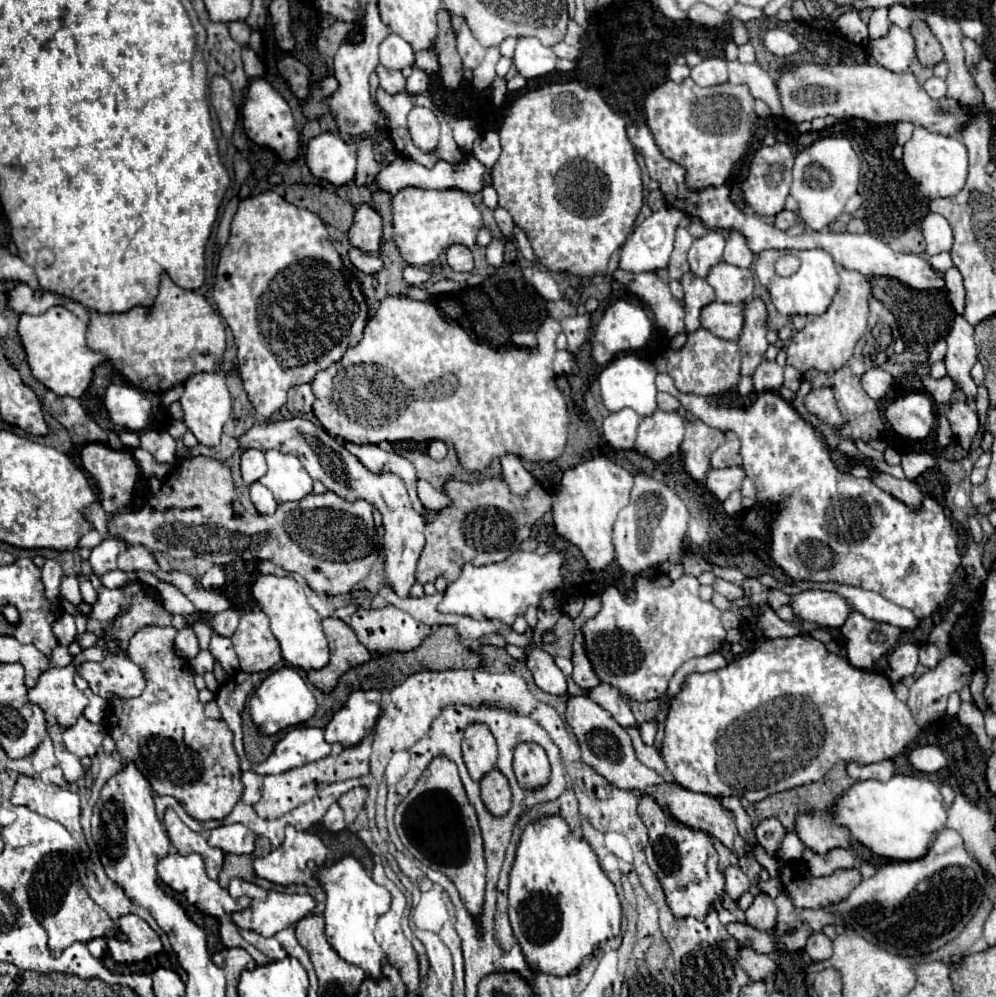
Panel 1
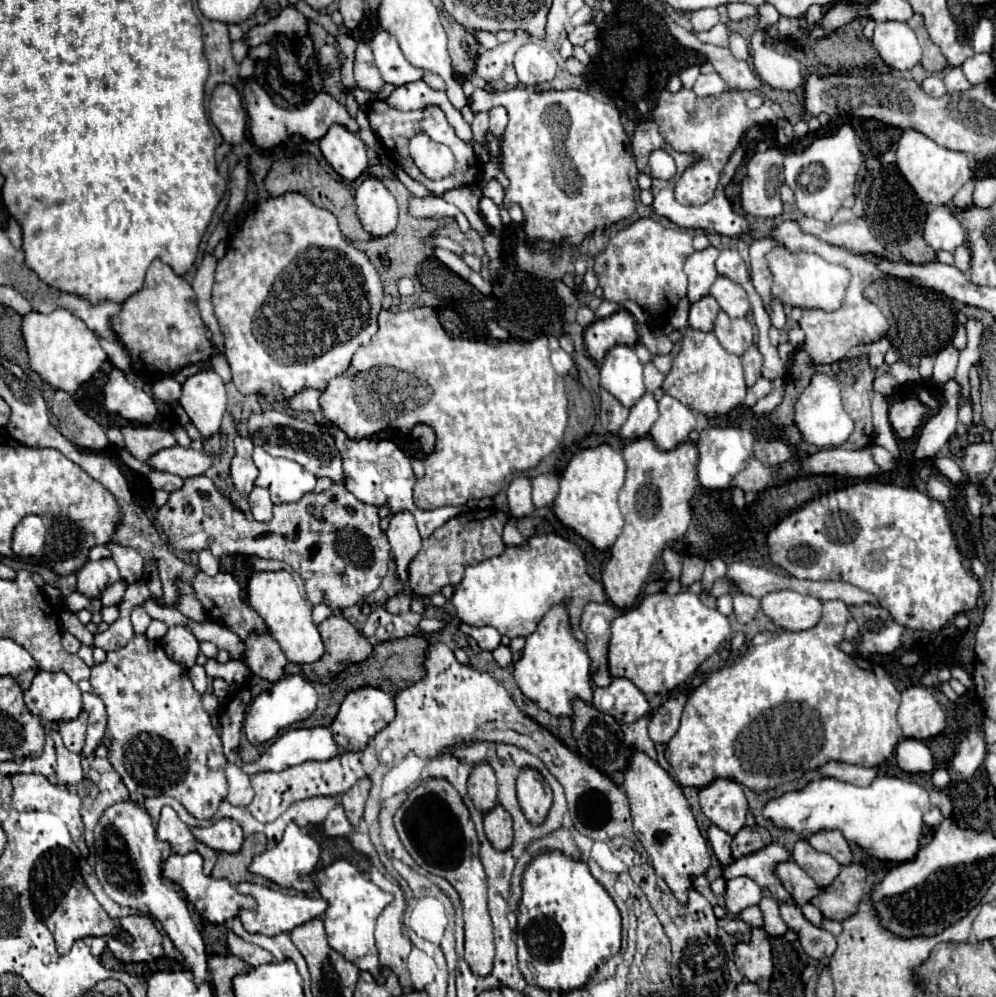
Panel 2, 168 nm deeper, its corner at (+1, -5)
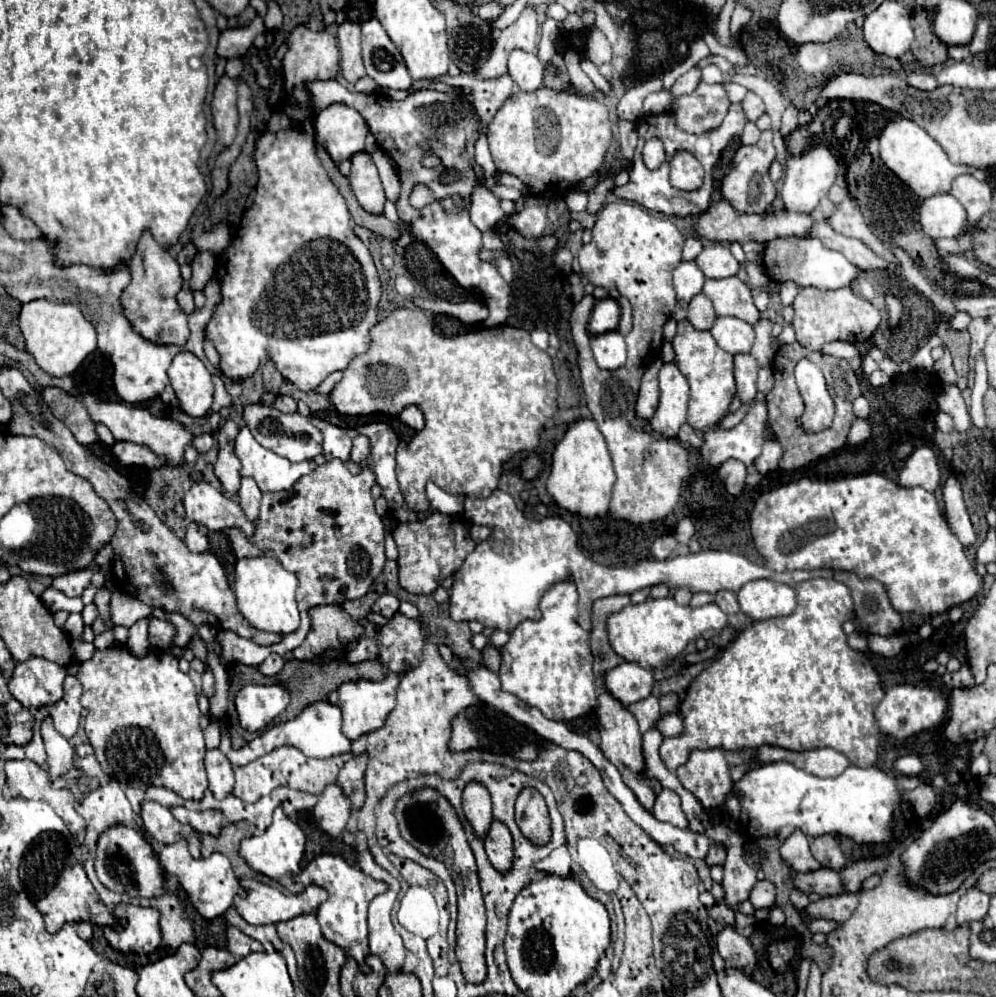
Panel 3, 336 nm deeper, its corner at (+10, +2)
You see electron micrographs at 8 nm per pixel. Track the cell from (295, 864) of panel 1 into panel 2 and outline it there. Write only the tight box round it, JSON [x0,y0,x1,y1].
[250,823,320,889]

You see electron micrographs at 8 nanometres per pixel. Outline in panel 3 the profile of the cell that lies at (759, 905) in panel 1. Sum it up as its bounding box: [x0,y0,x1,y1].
[717,926,757,976]

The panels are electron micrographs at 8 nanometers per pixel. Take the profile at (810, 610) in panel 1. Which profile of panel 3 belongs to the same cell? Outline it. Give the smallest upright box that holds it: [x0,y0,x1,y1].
[737,580,797,620]

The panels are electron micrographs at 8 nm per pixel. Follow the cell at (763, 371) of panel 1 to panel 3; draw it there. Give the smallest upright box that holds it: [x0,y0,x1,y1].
[695,244,739,278]

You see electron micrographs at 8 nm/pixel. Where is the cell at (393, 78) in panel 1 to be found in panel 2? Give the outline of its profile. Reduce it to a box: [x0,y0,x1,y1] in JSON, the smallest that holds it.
[354,41,384,91]

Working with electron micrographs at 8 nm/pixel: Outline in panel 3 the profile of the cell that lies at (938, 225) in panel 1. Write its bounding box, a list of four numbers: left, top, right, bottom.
[919,194,967,238]

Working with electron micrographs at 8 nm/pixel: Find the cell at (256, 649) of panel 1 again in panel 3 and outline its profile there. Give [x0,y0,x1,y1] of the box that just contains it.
[257,654,285,676]

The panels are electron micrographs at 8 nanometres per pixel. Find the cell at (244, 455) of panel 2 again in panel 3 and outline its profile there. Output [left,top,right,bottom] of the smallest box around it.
[215,420,241,492]

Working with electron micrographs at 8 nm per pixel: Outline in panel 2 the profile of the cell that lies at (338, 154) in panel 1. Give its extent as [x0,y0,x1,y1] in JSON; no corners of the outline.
[320,123,368,181]

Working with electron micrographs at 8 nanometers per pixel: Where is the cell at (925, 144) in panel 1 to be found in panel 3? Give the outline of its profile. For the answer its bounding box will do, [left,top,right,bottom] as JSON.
[879,118,975,198]

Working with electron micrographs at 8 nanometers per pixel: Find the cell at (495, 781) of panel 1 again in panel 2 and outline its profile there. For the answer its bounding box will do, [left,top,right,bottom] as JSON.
[484,805,514,851]

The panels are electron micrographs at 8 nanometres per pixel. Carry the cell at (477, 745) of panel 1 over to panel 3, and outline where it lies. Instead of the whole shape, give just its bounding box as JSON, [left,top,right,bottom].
[463,780,493,838]

